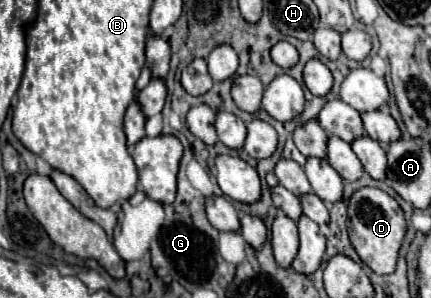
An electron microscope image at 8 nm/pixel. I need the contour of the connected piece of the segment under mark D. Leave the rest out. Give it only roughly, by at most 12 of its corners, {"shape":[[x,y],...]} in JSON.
{"shape":[[374,186],[348,202],[350,242],[392,274],[404,240],[398,202]]}

